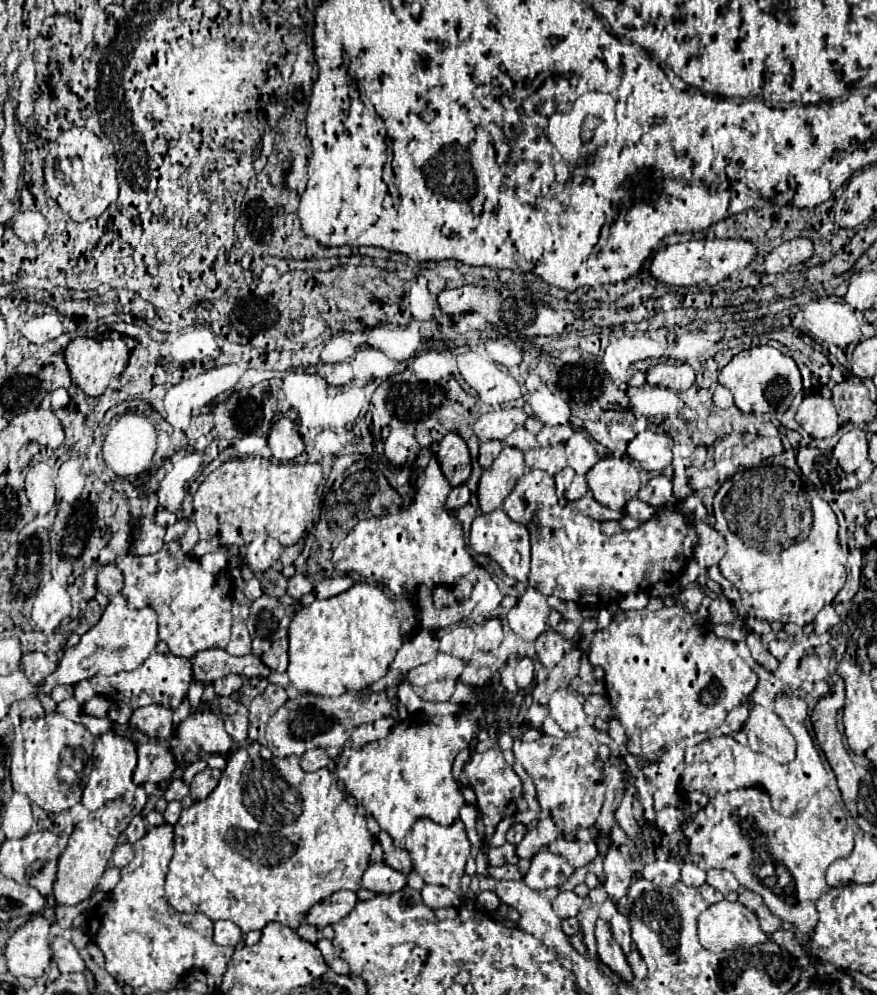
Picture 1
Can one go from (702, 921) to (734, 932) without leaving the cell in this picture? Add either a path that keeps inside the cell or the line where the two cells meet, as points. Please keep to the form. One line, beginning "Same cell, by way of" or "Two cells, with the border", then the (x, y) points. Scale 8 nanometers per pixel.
Same cell, by way of (718, 926)

